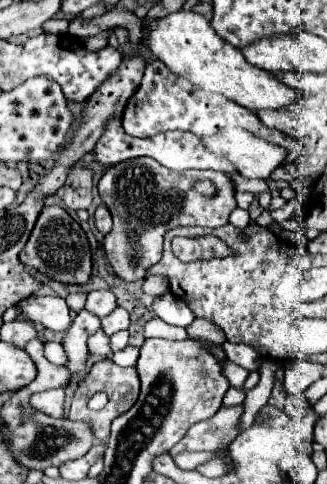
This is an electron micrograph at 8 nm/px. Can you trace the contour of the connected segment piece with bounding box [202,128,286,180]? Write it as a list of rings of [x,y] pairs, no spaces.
[[[224,128],[216,136],[204,136],[202,144],[210,152],[228,158],[246,178],[266,180],[286,156],[284,148],[268,144],[242,128]]]

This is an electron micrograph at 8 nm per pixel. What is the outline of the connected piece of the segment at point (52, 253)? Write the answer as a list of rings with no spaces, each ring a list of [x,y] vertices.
[[[44,206],[36,226],[28,238],[28,244],[20,252],[20,262],[24,266],[34,266],[48,278],[62,284],[88,284],[92,278],[92,252],[88,238],[80,224],[60,206]]]

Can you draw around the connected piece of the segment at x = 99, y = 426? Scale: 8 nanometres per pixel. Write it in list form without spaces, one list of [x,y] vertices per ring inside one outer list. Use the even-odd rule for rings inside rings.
[[[106,358],[106,360],[100,360],[100,362],[96,362],[96,364],[92,366],[88,378],[78,384],[78,390],[76,390],[76,394],[74,394],[74,400],[72,400],[68,418],[70,418],[70,420],[90,420],[92,426],[96,428],[96,430],[94,430],[94,432],[96,432],[96,438],[98,438],[98,440],[104,440],[104,438],[110,436],[110,424],[112,424],[112,420],[114,420],[116,416],[124,414],[128,408],[132,408],[132,404],[134,404],[136,398],[138,398],[138,392],[140,392],[140,380],[138,380],[138,372],[136,372],[134,366],[122,368],[122,366],[114,364],[114,362],[108,360],[108,358]],[[98,390],[104,390],[104,392],[108,394],[108,404],[106,404],[106,408],[102,408],[102,410],[98,410],[98,412],[92,412],[92,410],[88,410],[86,404],[88,404],[88,398],[90,398],[94,392],[98,392]]]

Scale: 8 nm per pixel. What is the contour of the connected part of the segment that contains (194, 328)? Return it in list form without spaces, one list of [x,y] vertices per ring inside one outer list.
[[[196,318],[188,328],[186,328],[188,336],[190,338],[202,338],[206,342],[226,342],[224,338],[224,332],[220,332],[220,328],[216,328],[210,320],[204,320],[204,318]]]

